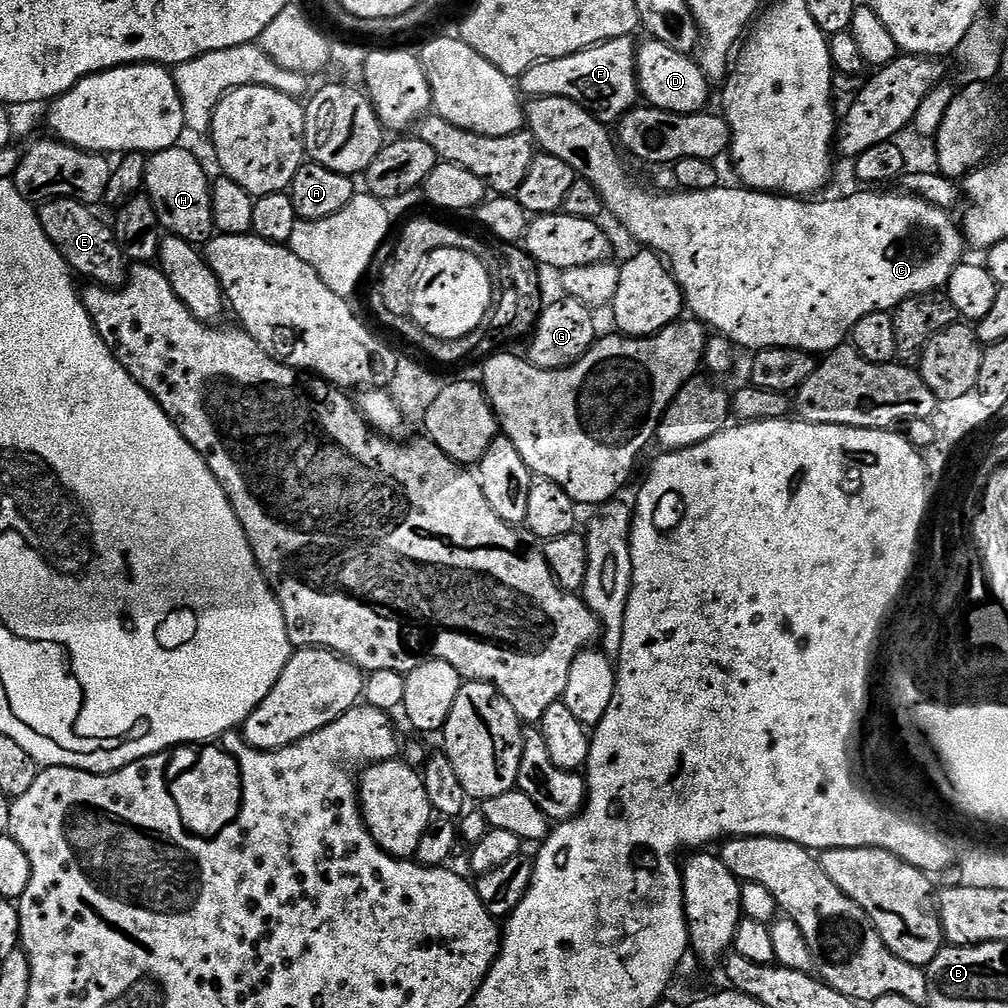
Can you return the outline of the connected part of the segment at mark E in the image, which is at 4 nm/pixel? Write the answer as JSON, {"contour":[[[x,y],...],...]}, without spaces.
{"contour":[[[45,200],[39,205],[42,230],[50,242],[66,258],[77,277],[85,276],[88,282],[102,288],[119,288],[124,283],[130,264],[118,246],[116,233],[95,216],[93,209],[77,200]]]}

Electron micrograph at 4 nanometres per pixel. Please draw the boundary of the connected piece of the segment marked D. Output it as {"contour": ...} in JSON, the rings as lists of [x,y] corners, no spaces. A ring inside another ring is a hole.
{"contour":[[[651,38],[645,39],[645,44],[641,43],[636,50],[636,83],[638,85],[638,92],[641,97],[644,96],[649,105],[654,108],[661,108],[662,110],[670,110],[671,112],[699,112],[701,109],[705,107],[704,104],[708,100],[708,87],[710,87],[710,81],[708,79],[708,75],[700,69],[699,63],[689,53],[687,52],[679,52],[678,50],[674,50],[670,45],[666,42],[658,42],[657,40],[653,40]]]}

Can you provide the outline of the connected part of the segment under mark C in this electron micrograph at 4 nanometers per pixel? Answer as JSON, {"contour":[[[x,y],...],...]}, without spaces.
{"contour":[[[538,96],[529,99],[526,104],[526,128],[527,131],[532,133],[533,141],[543,151],[554,154],[554,158],[562,158],[562,162],[567,162],[578,173],[579,179],[588,180],[592,183],[594,190],[600,192],[605,209],[616,215],[617,222],[640,243],[637,245],[655,252],[657,256],[667,261],[670,265],[672,277],[676,279],[682,290],[687,311],[701,324],[711,329],[713,333],[731,340],[733,345],[740,350],[743,350],[743,348],[752,348],[751,350],[797,348],[813,354],[830,353],[841,347],[851,337],[853,326],[862,318],[866,318],[866,314],[892,312],[903,300],[909,300],[911,296],[921,296],[924,292],[935,292],[943,289],[947,285],[950,274],[954,274],[956,267],[965,259],[966,241],[961,225],[957,221],[955,224],[948,217],[951,215],[945,209],[934,206],[917,196],[905,194],[900,190],[897,190],[897,192],[888,192],[892,190],[860,190],[864,192],[856,192],[853,196],[844,196],[841,200],[816,200],[820,198],[797,198],[770,192],[754,192],[752,189],[743,186],[735,186],[736,188],[717,186],[710,190],[698,190],[697,192],[685,192],[683,190],[655,192],[652,188],[643,188],[624,169],[624,164],[620,161],[621,153],[618,151],[613,137],[612,140],[608,137],[609,129],[597,120],[587,108],[583,108],[581,104],[576,104],[572,100],[567,100],[561,96]]]}

